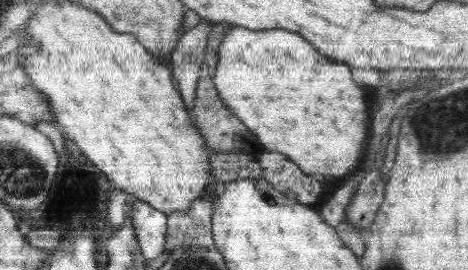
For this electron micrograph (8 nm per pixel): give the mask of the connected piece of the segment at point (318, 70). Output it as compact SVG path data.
M235 25L230 27L220 42L212 81L228 109L256 134L265 150L282 152L306 174L316 177L318 172L318 177L342 178L362 164L370 124L366 96L352 80L348 66L320 58L313 46L299 34L284 29L260 31Z

